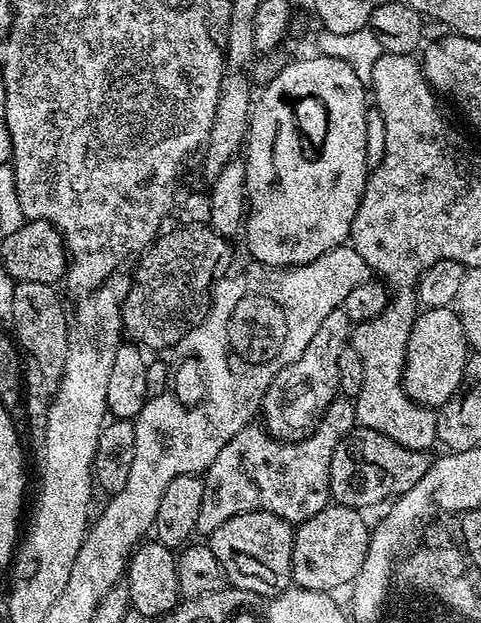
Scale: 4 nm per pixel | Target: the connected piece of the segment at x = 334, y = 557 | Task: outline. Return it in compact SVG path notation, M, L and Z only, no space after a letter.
M328 504L316 516L307 522L297 523L294 532L294 547L292 548L292 572L290 573L293 585L304 589L338 592L341 586L349 587L360 572L364 564L364 556L368 552L371 527L361 518L359 511L353 506Z

